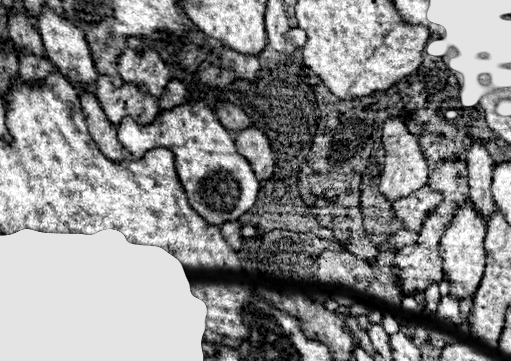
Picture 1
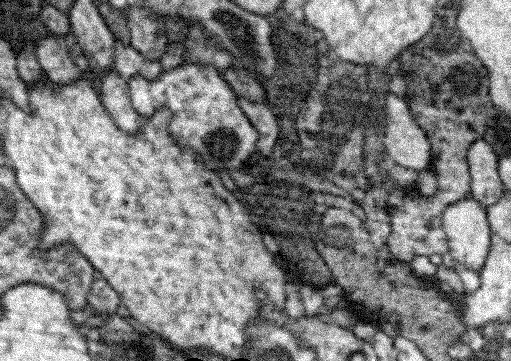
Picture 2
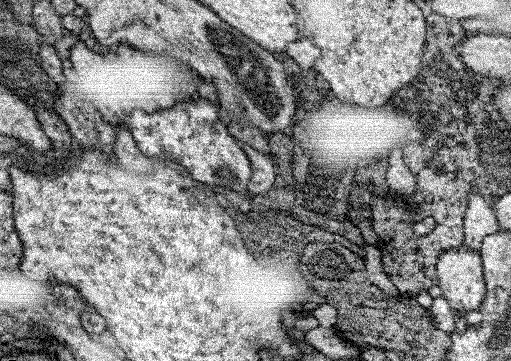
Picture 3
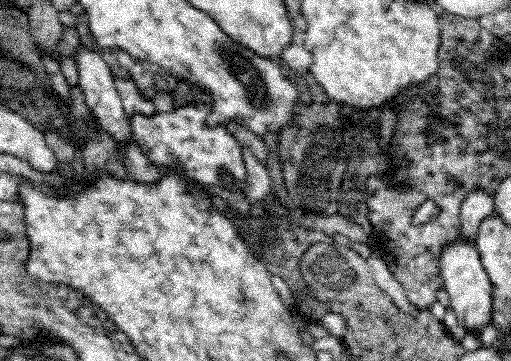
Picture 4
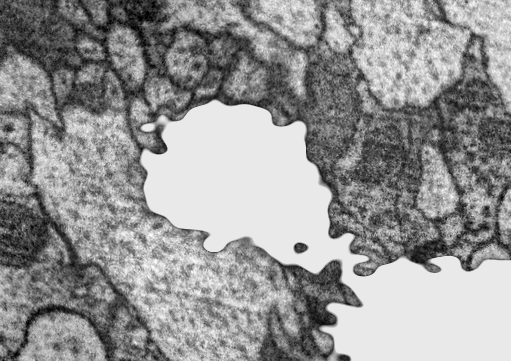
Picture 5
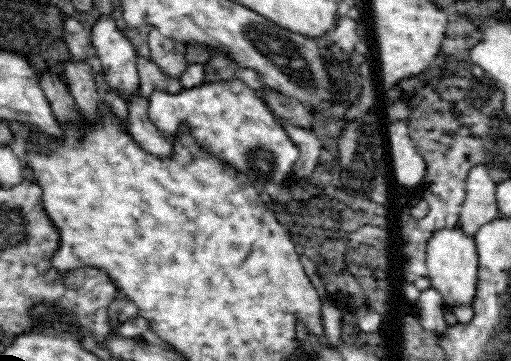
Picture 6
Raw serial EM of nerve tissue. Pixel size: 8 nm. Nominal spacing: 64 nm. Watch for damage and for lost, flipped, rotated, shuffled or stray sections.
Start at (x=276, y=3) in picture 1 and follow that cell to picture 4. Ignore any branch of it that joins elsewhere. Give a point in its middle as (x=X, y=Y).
(x=297, y=58)

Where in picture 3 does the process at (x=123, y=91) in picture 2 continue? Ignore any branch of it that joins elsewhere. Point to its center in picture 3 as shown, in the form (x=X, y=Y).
(x=131, y=159)

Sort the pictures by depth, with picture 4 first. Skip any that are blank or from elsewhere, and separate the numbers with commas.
4, 3, 6, 2, 5, 1

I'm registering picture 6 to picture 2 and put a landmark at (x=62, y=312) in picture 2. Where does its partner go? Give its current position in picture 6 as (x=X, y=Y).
(x=79, y=329)

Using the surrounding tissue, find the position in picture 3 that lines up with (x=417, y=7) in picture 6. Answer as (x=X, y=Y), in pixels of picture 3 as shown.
(x=403, y=8)

